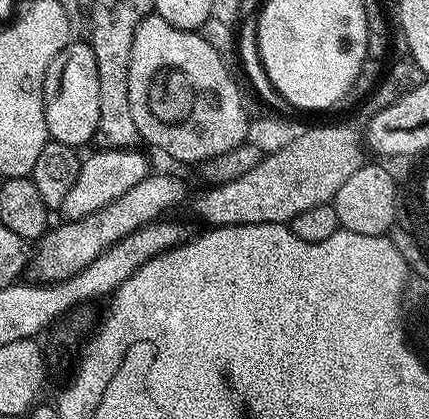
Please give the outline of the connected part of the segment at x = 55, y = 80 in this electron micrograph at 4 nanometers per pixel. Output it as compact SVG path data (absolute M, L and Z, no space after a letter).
M68 42L50 61L44 82L44 112L49 136L57 143L80 149L98 135L98 61L91 42L76 42Z

